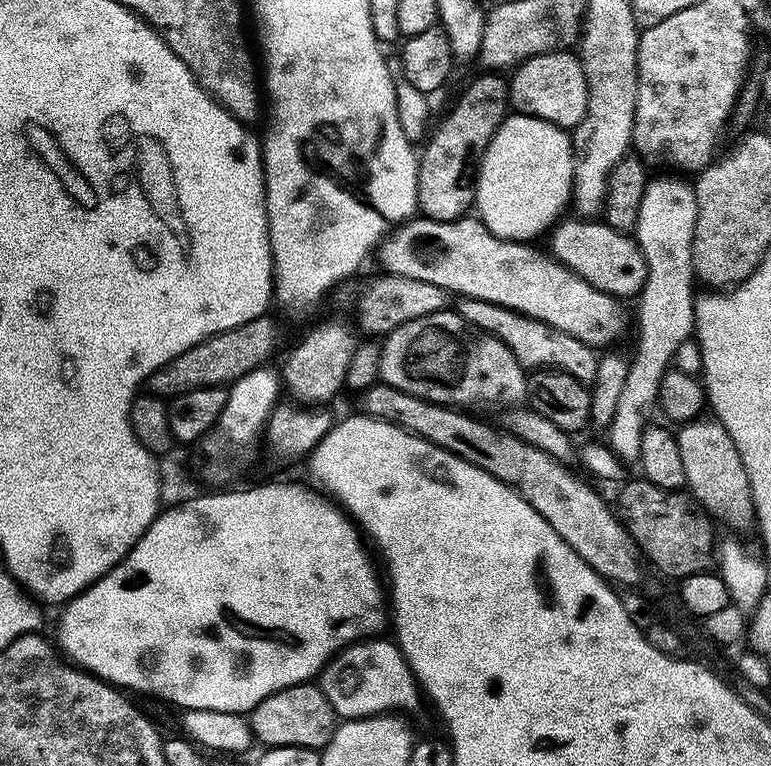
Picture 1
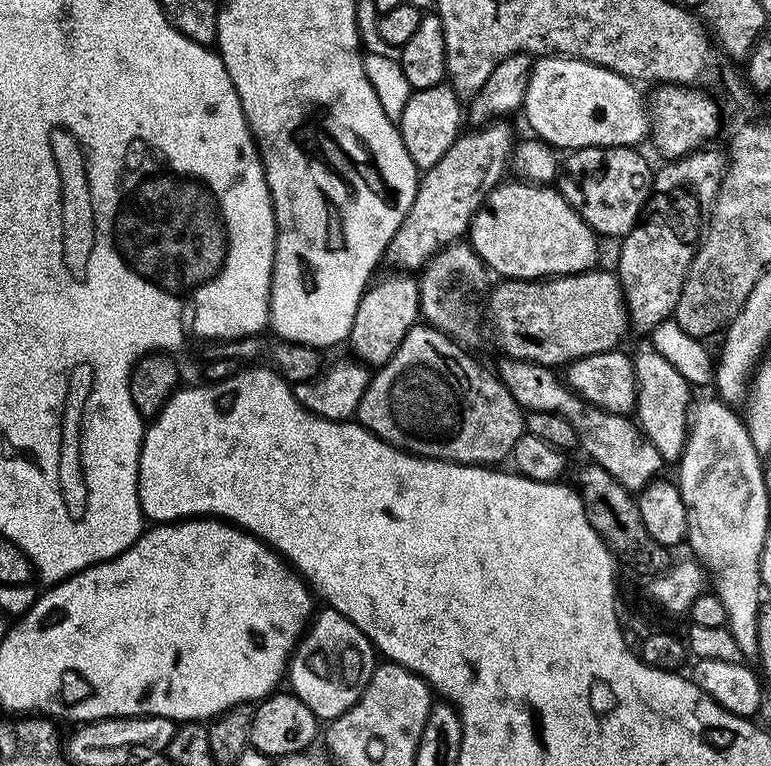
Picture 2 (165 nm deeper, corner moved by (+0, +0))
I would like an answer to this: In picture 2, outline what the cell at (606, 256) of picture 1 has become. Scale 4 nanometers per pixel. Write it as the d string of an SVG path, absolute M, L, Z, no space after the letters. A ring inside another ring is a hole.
M525 180L503 181L492 189L490 195L484 200L483 206L476 212L472 219L471 226L468 231L468 242L480 256L480 260L484 262L485 267L492 273L496 272L497 277L509 280L531 280L538 282L541 280L555 278L557 276L569 276L574 273L591 271L598 263L598 242L600 242L597 233L589 227L588 223L566 202L565 198L559 192L559 189L546 184L535 184Z

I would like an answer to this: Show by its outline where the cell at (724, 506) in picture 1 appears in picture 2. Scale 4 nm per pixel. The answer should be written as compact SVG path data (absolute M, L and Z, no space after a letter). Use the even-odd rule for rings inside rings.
M646 348L633 357L636 380L635 413L638 426L665 463L674 464L684 452L690 427L691 386L676 368L653 348Z

